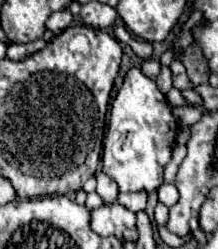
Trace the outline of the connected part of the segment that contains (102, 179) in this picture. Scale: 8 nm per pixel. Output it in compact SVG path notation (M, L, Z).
M97 171L95 173L95 179L97 179L97 193L101 195L101 199L105 203L115 203L117 193L119 193L119 189L115 185L115 179L107 177L103 171Z

